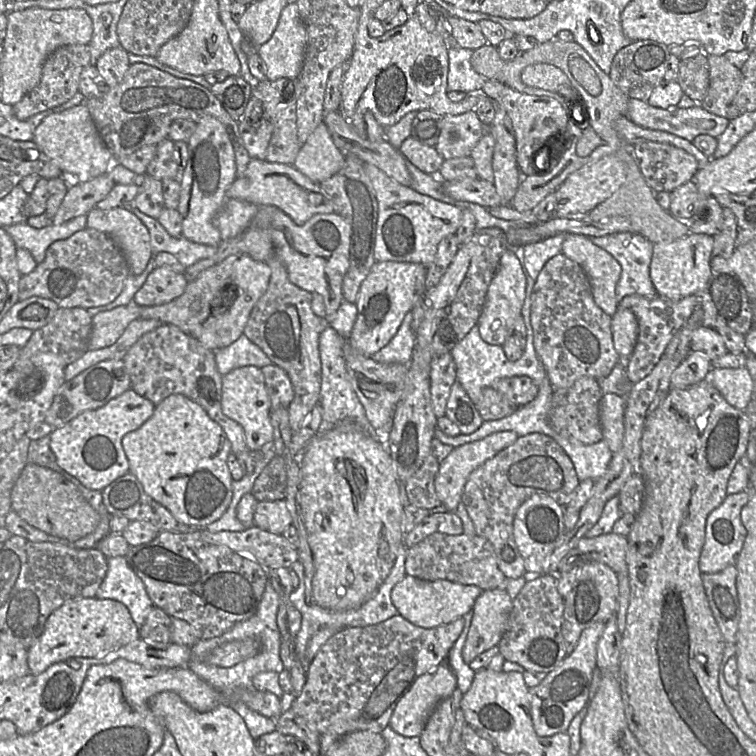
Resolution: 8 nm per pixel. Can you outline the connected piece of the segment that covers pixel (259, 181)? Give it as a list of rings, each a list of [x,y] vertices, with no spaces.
[[[252,159],[243,176],[236,178],[226,191],[227,198],[237,198],[258,206],[275,206],[302,225],[316,214],[335,212],[332,199],[319,183],[301,173],[293,165]]]

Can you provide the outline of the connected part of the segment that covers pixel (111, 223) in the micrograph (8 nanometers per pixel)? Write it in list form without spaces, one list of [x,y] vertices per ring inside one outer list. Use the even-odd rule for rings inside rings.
[[[94,207],[87,213],[86,227],[108,234],[117,243],[132,275],[141,274],[154,256],[147,227],[122,207],[107,210]]]

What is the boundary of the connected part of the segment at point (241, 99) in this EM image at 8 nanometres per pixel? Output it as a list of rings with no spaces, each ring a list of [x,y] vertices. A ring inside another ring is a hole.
[[[231,75],[225,81],[211,85],[210,90],[230,116],[239,122],[252,96],[253,87],[241,76]]]

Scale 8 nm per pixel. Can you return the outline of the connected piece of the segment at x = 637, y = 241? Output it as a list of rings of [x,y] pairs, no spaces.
[[[633,232],[613,233],[600,237],[589,237],[600,248],[611,254],[621,265],[620,279],[616,285],[616,298],[621,301],[624,297],[637,294],[647,298],[657,296],[650,278],[649,268],[654,244],[643,235]]]

